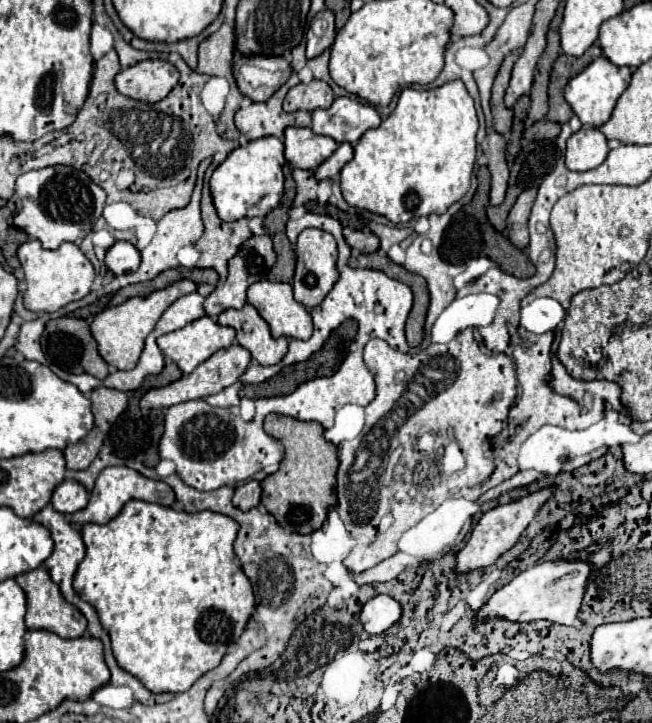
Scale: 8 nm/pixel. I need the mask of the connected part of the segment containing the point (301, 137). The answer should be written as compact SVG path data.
M288 126L284 130L284 146L286 146L286 160L304 170L314 170L322 160L326 160L338 144L328 136L314 134L310 128L296 128Z

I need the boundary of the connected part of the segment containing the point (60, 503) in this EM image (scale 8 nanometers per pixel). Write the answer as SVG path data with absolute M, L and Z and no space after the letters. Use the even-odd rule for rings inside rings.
M62 480L52 494L54 510L62 514L72 514L88 504L88 492L78 480Z

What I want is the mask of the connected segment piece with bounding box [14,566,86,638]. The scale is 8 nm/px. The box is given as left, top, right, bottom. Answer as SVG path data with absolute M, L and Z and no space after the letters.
M42 566L34 568L30 572L16 576L14 580L20 584L20 588L26 594L26 606L28 606L26 608L26 626L28 626L28 630L48 630L62 638L78 638L86 632L86 618L72 604L68 604L62 598L58 586L52 582L46 568L42 568Z

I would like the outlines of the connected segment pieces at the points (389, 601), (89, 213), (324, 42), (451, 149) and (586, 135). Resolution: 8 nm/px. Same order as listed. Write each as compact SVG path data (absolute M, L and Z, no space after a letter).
M386 594L370 598L360 610L360 622L368 634L382 634L386 628L396 624L398 618L400 604Z
M46 166L30 170L16 180L16 214L14 226L24 230L30 238L38 238L44 248L58 248L62 242L80 242L92 232L102 214L106 200L100 188L88 174L72 166Z
M320 10L312 18L310 30L306 34L306 56L314 58L314 56L322 54L326 48L332 46L334 36L336 36L336 28L334 28L332 10Z
M452 80L432 90L402 88L392 114L382 120L378 128L366 130L354 144L354 158L340 172L344 200L354 208L386 216L394 224L406 224L410 218L418 216L444 214L470 188L472 166L476 160L476 130L478 118L474 100L466 92L462 80Z
M584 126L568 138L566 166L576 172L592 170L604 162L608 150L606 136L594 126Z

